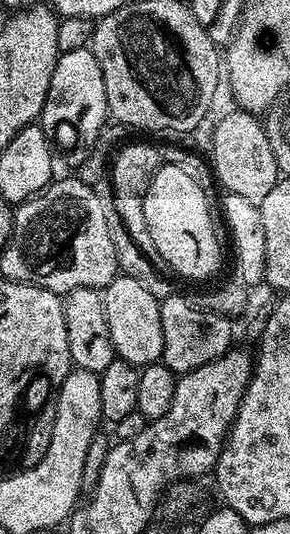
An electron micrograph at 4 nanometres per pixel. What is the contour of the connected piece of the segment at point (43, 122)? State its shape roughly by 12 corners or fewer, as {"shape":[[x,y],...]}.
{"shape":[[92,48],[61,53],[39,118],[92,147],[109,120]]}

